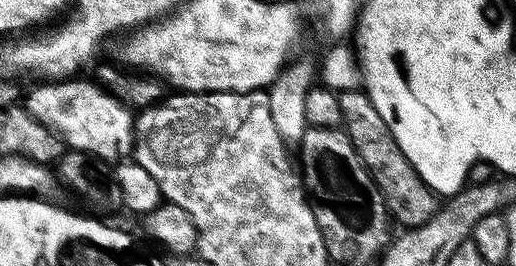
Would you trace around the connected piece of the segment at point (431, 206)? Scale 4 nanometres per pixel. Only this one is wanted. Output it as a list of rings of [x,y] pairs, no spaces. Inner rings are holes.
[[[361,89],[342,91],[339,98],[343,130],[353,142],[353,148],[361,159],[361,164],[368,169],[370,177],[375,181],[390,216],[396,222],[398,219],[402,223],[400,226],[405,229],[419,227],[431,221],[439,206],[438,196],[421,180],[411,161],[403,157],[387,121],[379,117],[379,109],[375,109],[368,94]]]

